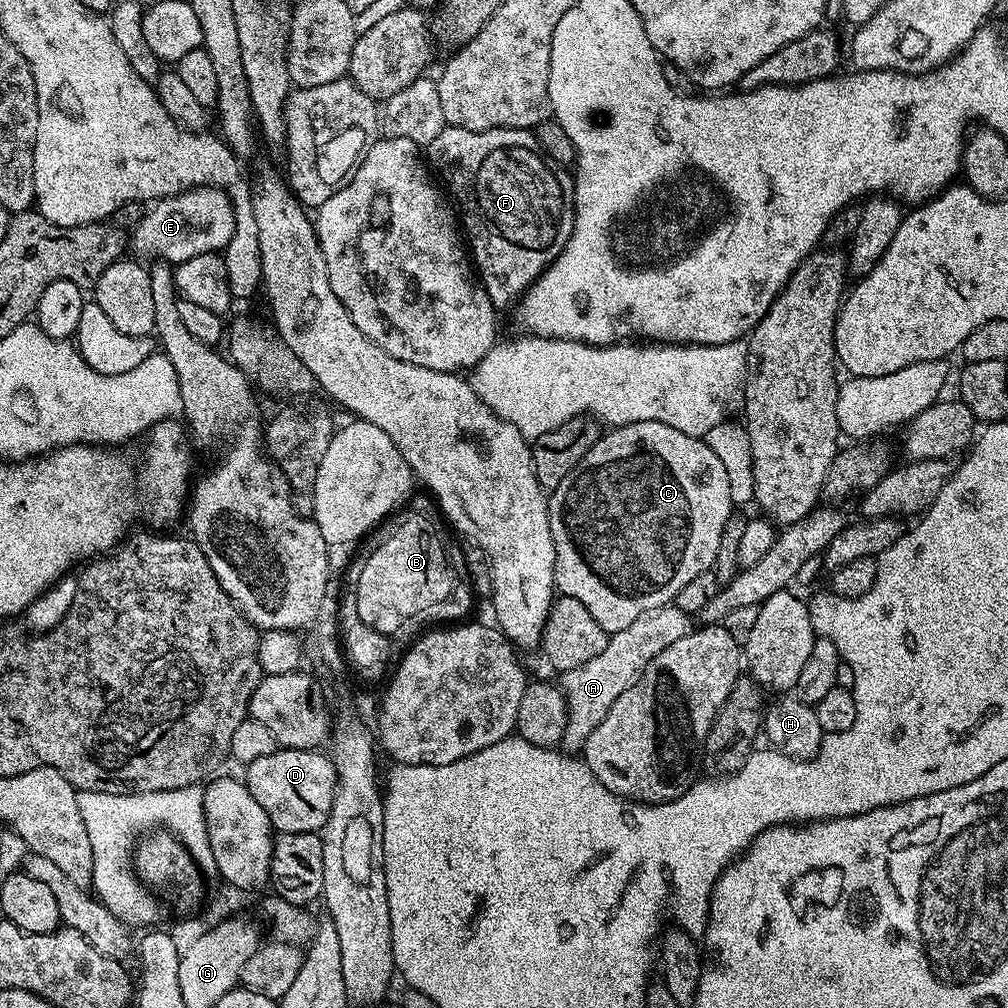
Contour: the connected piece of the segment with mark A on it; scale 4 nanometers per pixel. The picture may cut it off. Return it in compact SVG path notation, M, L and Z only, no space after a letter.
M675 603L663 604L654 610L646 610L635 622L630 622L626 630L611 633L603 650L590 662L582 666L574 666L574 670L559 673L558 683L564 692L568 703L568 717L566 718L566 734L562 741L565 753L576 754L583 749L586 738L594 734L594 729L602 723L602 718L610 714L610 706L642 678L646 666L671 646L678 642L690 630L689 613L676 608Z

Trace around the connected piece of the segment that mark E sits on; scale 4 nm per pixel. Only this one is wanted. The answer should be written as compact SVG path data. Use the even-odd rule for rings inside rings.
M211 186L187 188L185 192L180 192L177 196L165 196L163 200L157 200L149 207L146 216L131 229L130 248L131 251L137 252L133 252L137 257L156 256L152 258L159 258L161 261L175 266L190 258L198 258L198 254L219 253L221 250L227 249L235 229L236 215L227 192Z

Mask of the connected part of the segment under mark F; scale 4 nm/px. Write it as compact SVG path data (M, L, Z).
M445 126L442 134L426 145L426 160L446 188L448 183L447 191L462 217L475 271L490 302L497 310L511 309L524 291L556 261L558 254L562 254L566 242L570 242L574 230L573 177L569 173L567 176L561 165L544 155L535 131L527 128L491 128L479 132Z

